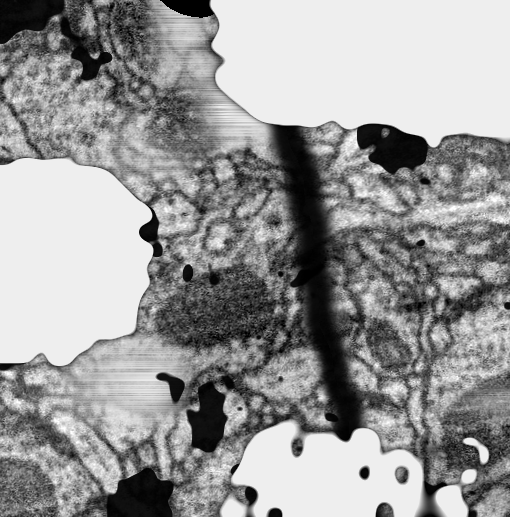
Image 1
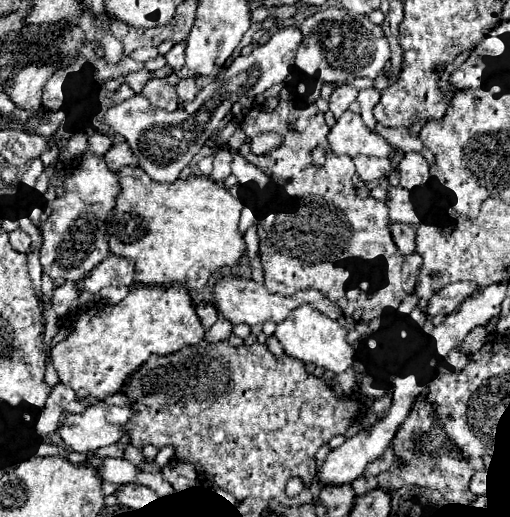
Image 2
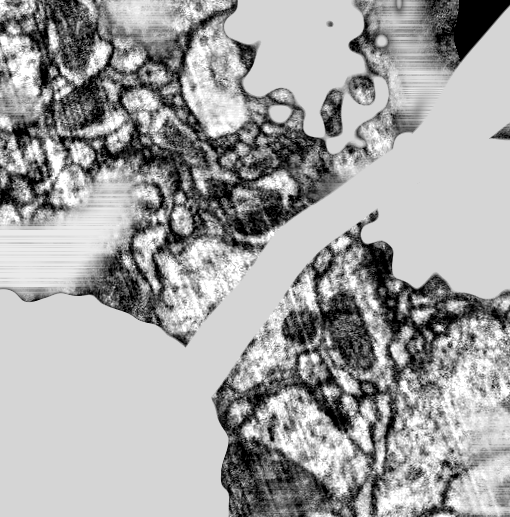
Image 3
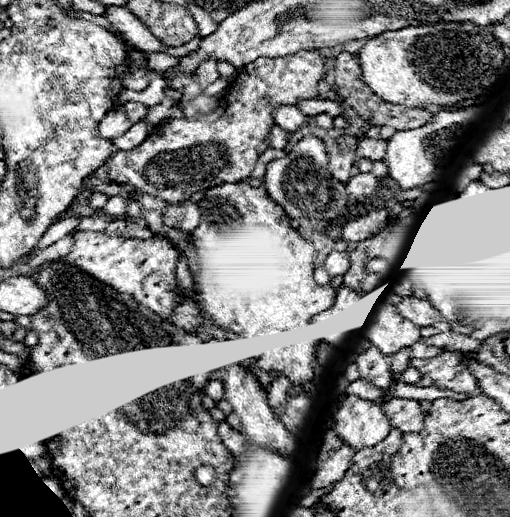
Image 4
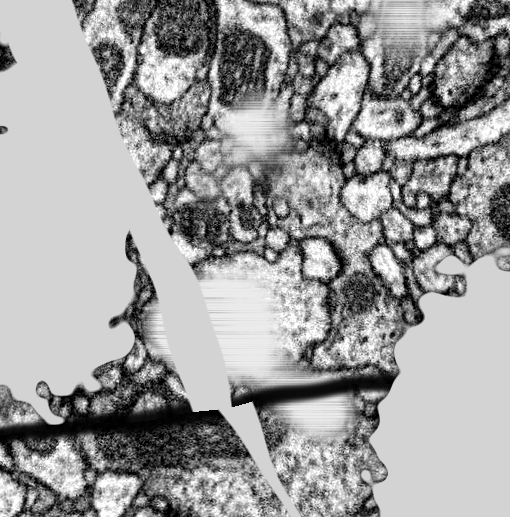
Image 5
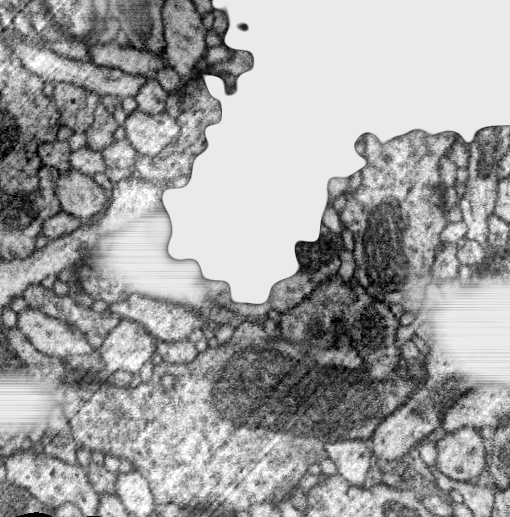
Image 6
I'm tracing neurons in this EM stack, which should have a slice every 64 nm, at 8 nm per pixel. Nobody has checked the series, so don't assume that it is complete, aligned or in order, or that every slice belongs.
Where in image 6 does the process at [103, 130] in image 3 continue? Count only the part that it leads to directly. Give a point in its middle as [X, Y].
[139, 63]

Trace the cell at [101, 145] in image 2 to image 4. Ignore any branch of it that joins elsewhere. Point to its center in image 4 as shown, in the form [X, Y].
[277, 136]

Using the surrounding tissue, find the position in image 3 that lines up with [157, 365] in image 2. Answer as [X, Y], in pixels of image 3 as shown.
[273, 468]

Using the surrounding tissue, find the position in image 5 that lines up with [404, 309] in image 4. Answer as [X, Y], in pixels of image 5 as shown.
[365, 168]

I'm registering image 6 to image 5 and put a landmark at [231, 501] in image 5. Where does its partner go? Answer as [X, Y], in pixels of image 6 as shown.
[248, 468]

